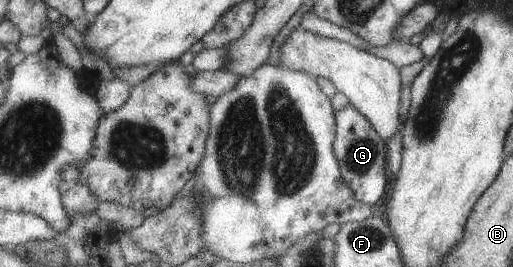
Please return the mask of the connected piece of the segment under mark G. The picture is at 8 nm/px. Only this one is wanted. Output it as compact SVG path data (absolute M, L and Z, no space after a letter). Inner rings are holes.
M349 104L342 110L334 112L335 136L332 144L332 153L336 158L339 174L342 176L344 183L352 190L352 195L356 198L356 201L371 207L379 202L378 200L380 200L384 192L384 186L386 186L386 172L384 172L384 166L388 159L386 156L386 142L380 139L380 136L372 129L368 120Z

